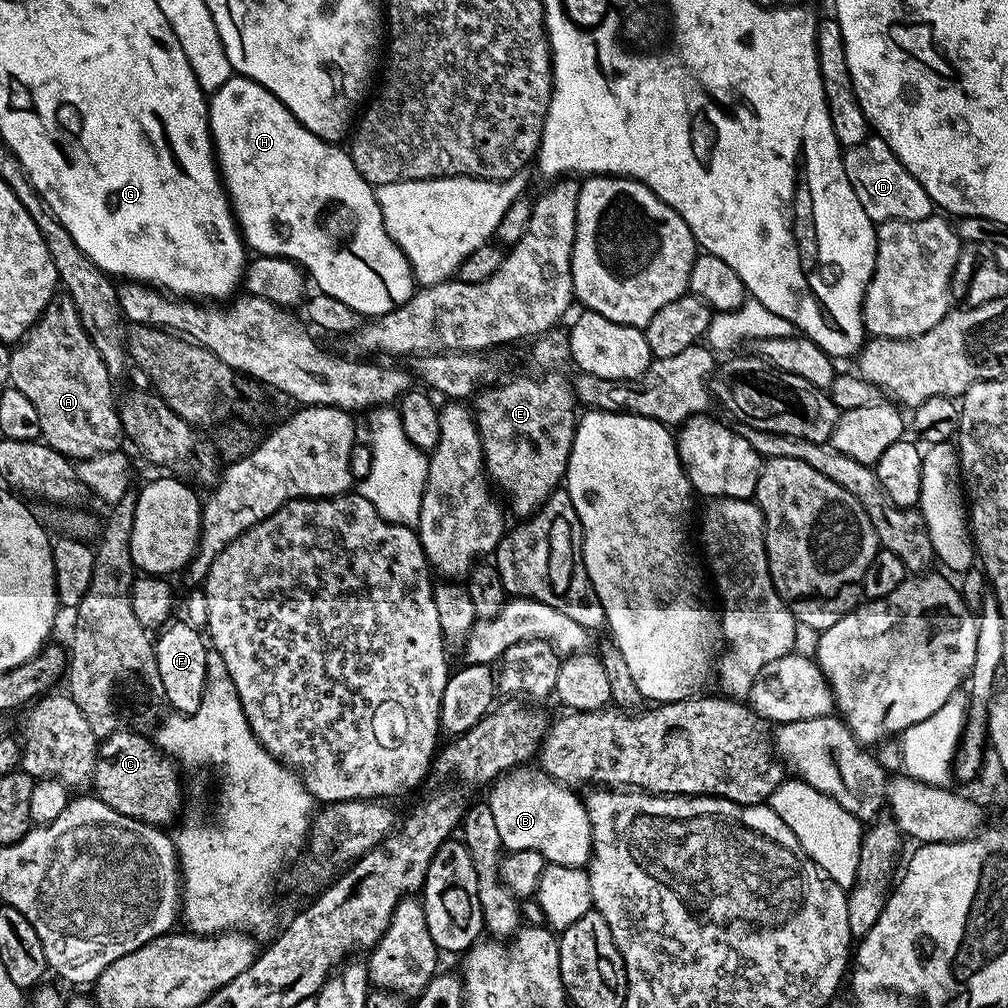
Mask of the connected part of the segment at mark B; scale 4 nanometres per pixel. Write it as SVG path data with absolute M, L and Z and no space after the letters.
M520 766L501 775L491 785L492 793L486 796L486 803L490 806L490 814L494 814L498 835L502 838L505 849L508 852L537 852L542 854L542 858L548 864L584 868L592 855L592 827L581 797L576 797L571 787L551 780L543 770L527 772L528 770L527 767Z

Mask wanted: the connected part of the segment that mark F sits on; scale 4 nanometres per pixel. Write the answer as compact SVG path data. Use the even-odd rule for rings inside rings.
M173 619L159 629L155 637L156 661L158 662L158 678L162 678L164 700L173 713L182 716L193 716L198 710L206 691L208 678L209 645L205 635L188 623L187 619Z

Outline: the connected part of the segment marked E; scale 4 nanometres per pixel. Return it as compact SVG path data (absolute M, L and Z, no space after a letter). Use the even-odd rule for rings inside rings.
M544 372L541 376L516 376L489 386L474 397L474 419L480 432L480 450L485 473L493 485L504 491L507 507L516 518L527 518L539 510L551 492L561 487L568 471L568 459L576 433L578 401L569 377L560 372Z

